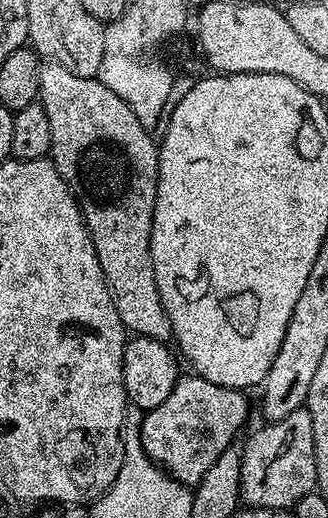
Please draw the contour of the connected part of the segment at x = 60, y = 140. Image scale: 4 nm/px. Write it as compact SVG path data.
M56 60L39 66L39 99L49 114L51 151L49 159L70 186L83 215L85 226L97 254L97 262L107 283L107 293L121 318L124 329L137 336L166 341L171 336L171 323L161 306L161 296L153 274L151 257L151 219L159 177L159 144L148 128L138 121L133 110L98 78L78 76L65 70Z

